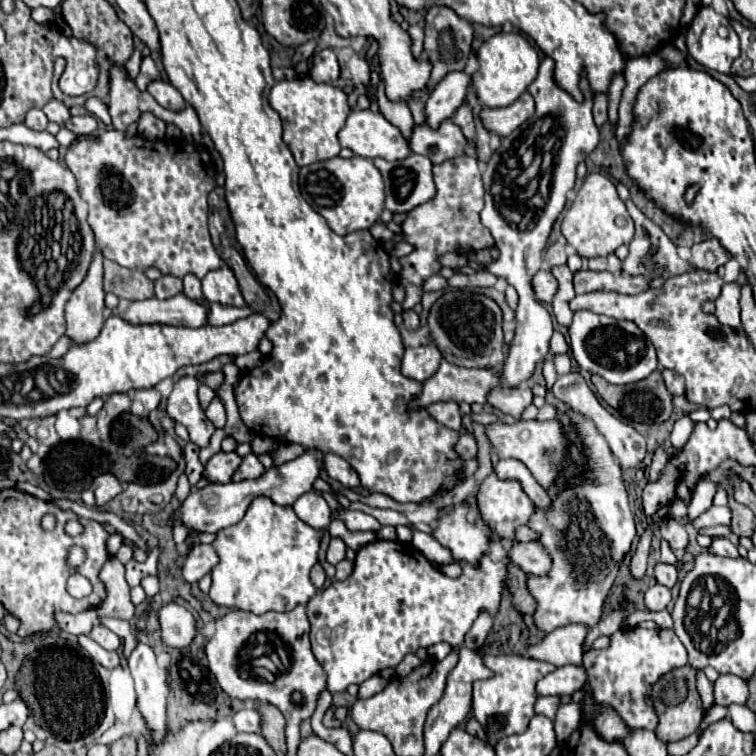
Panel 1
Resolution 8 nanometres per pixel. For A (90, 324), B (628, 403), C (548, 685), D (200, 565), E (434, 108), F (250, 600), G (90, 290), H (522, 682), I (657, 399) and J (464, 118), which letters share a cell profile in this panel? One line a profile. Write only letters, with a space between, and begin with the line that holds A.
A G
B I
C
D
E
F
H
J

